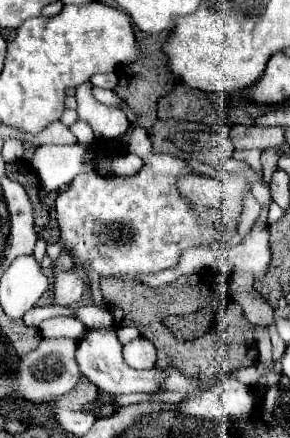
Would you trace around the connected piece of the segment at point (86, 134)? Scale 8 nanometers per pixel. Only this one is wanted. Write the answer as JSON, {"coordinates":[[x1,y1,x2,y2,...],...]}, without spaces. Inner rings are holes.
{"coordinates":[[77,121,71,127,71,130,79,143,90,143,94,140,94,133,91,127,83,121]]}

